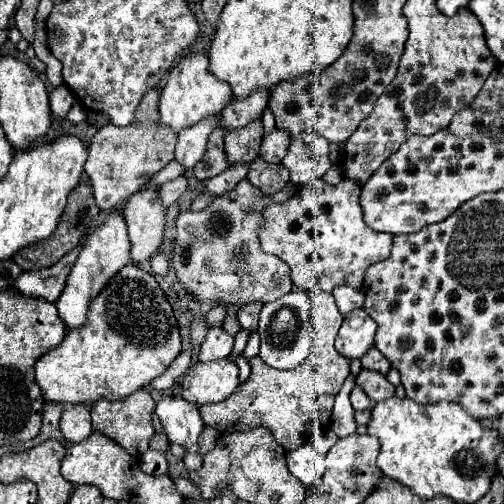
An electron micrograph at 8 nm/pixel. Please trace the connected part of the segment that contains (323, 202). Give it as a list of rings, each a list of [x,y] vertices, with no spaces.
[[[344,178],[340,184],[330,185],[322,181],[315,180],[306,184],[303,188],[298,188],[292,198],[272,204],[264,210],[262,214],[262,224],[260,224],[260,246],[264,252],[278,256],[282,262],[288,264],[290,268],[290,278],[296,288],[300,290],[324,290],[332,292],[336,286],[352,286],[352,288],[362,288],[362,280],[366,274],[366,268],[370,264],[376,264],[384,258],[390,256],[392,250],[392,236],[384,236],[380,232],[372,232],[362,220],[362,208],[358,204],[360,196],[360,186],[354,180]]]

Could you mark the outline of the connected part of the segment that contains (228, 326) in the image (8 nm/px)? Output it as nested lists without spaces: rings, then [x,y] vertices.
[[[228,304],[228,312],[226,312],[226,320],[224,320],[224,330],[228,334],[236,334],[240,330],[238,312],[240,312],[240,306],[238,304]]]

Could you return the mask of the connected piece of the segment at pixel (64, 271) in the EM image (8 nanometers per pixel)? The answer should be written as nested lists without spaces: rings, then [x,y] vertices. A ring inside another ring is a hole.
[[[74,248],[68,256],[64,256],[50,268],[22,272],[22,276],[18,276],[18,280],[14,284],[16,290],[20,290],[24,296],[40,296],[50,302],[56,302],[66,286],[66,278],[72,270],[72,264],[74,264],[78,252],[80,250]]]

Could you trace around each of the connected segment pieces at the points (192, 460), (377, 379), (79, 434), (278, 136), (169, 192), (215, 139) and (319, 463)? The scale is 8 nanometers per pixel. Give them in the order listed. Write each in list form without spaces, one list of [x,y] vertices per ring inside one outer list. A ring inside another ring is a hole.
[[[162,396],[162,400],[156,404],[156,414],[168,440],[188,448],[188,454],[184,456],[186,472],[196,472],[202,464],[202,458],[196,452],[196,440],[204,428],[198,406],[182,396]]]
[[[360,370],[356,384],[368,394],[370,400],[380,402],[380,400],[388,400],[394,396],[394,386],[386,380],[384,374],[376,372],[376,370]]]
[[[74,404],[64,410],[60,420],[60,430],[68,442],[80,442],[92,434],[90,408],[86,404]]]
[[[274,128],[272,132],[268,132],[264,138],[262,138],[262,146],[260,146],[260,156],[272,164],[280,162],[284,158],[284,152],[288,150],[288,144],[290,144],[290,134],[288,130],[280,130],[280,128]]]
[[[178,176],[176,180],[172,182],[166,182],[162,188],[160,188],[160,198],[162,198],[162,204],[168,208],[170,204],[174,204],[188,188],[188,180],[186,176]]]
[[[216,128],[210,138],[208,138],[208,148],[206,148],[206,154],[204,158],[194,166],[194,176],[198,180],[210,180],[214,176],[218,176],[220,172],[224,172],[230,162],[226,158],[226,152],[224,152],[224,130],[222,128]]]
[[[304,444],[304,448],[298,448],[296,452],[286,454],[288,470],[308,488],[316,486],[324,476],[324,456],[314,452],[310,444]]]

